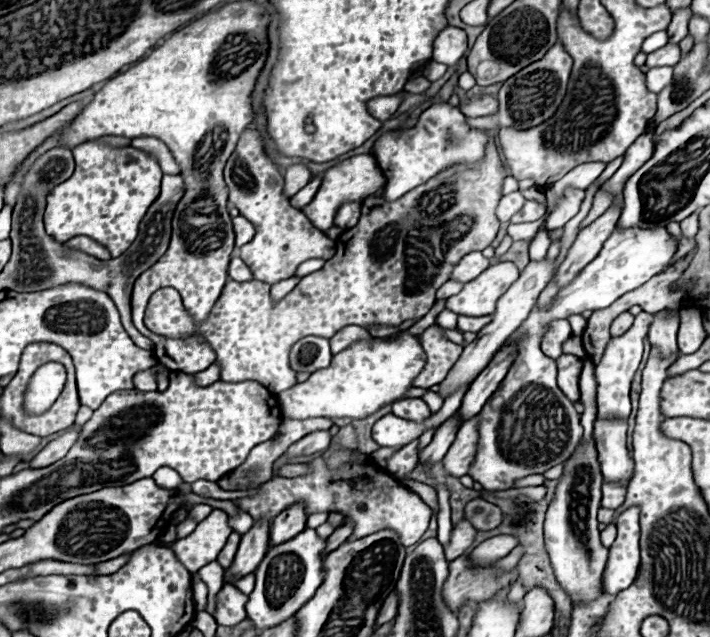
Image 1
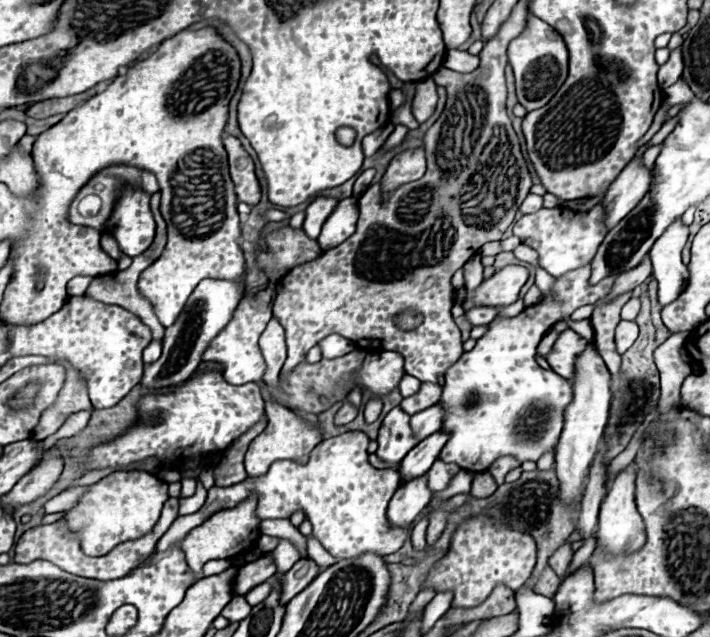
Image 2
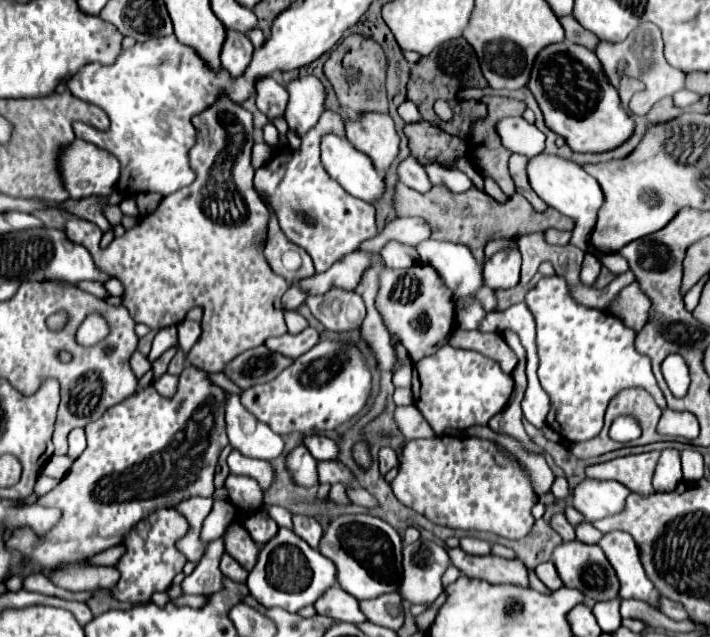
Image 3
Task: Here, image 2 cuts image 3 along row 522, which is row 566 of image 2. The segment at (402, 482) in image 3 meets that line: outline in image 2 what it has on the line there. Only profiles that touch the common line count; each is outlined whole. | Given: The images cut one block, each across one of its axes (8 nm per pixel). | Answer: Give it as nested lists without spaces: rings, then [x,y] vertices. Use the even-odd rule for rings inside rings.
[[[474,516],[458,526],[456,534],[452,536],[452,544],[446,558],[434,564],[422,588],[434,586],[438,592],[452,590],[454,592],[452,606],[474,608],[490,596],[492,588],[498,582],[506,584],[512,590],[518,590],[528,580],[534,564],[536,544],[530,538],[530,534],[508,530],[506,526],[498,524],[488,516]]]

